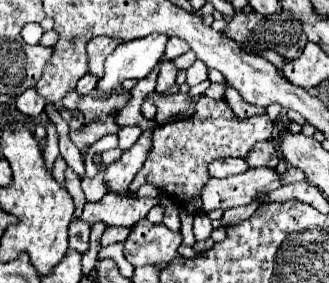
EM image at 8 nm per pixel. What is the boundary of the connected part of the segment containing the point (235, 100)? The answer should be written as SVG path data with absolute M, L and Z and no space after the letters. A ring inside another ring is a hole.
M230 84L226 88L225 100L238 117L266 114L266 109L246 103L239 92Z

